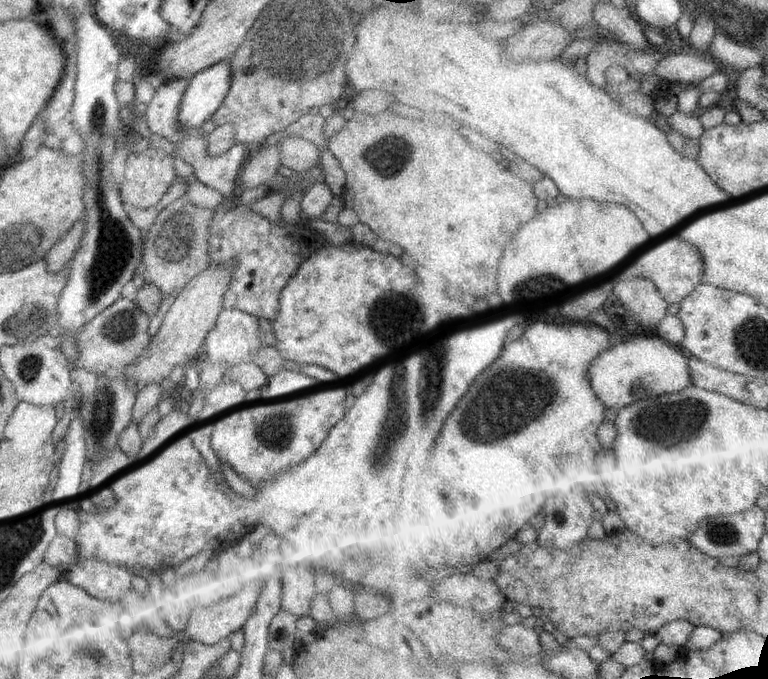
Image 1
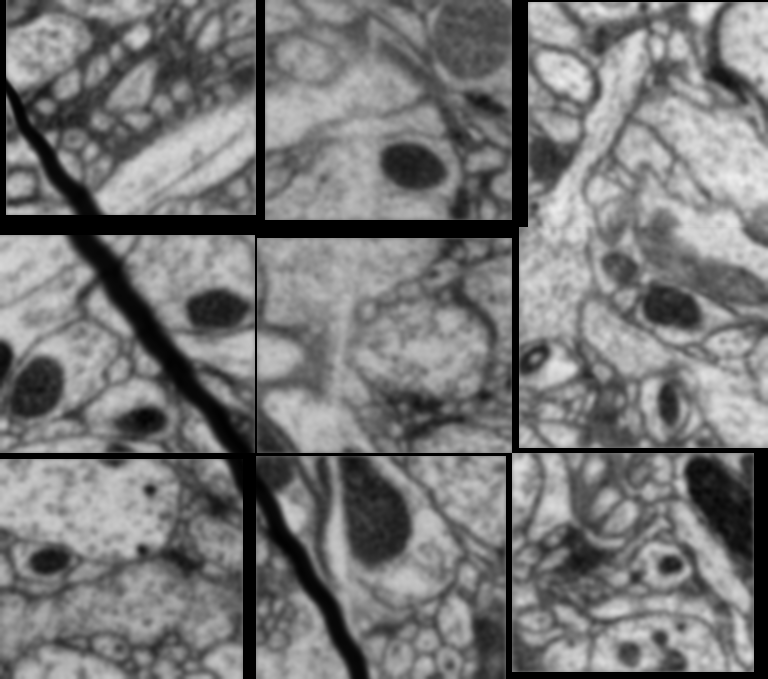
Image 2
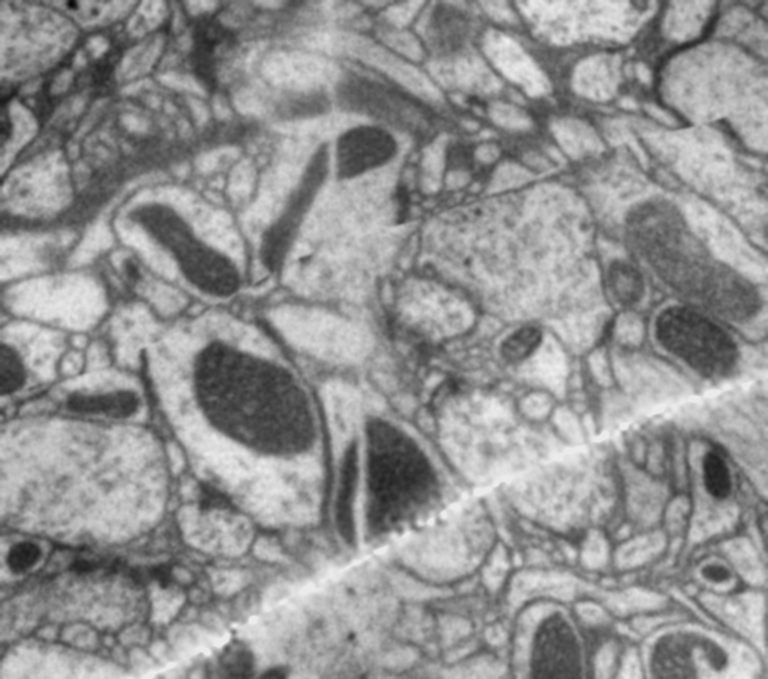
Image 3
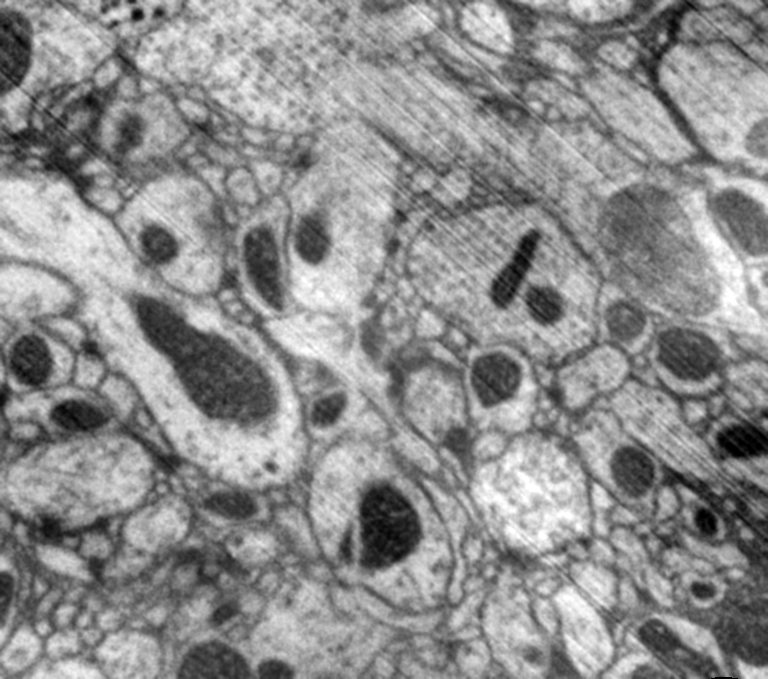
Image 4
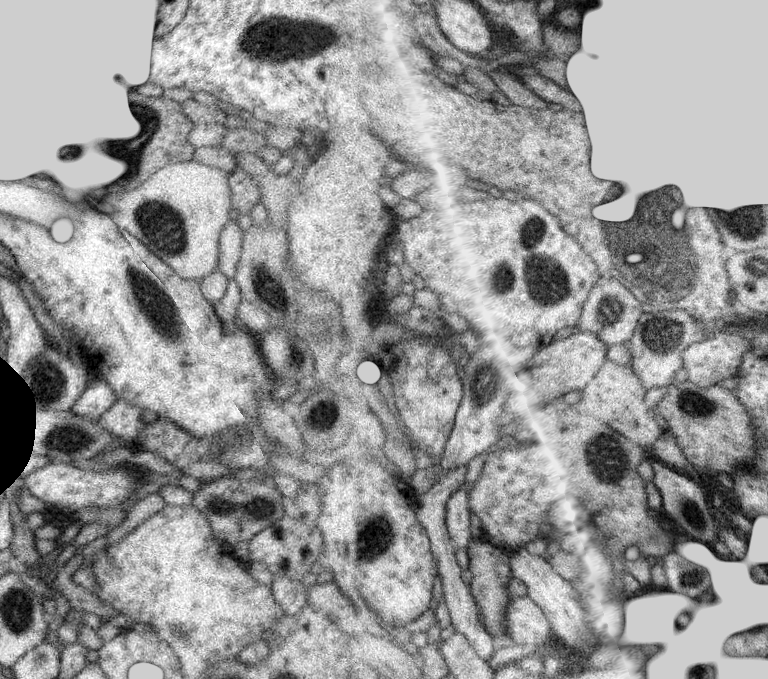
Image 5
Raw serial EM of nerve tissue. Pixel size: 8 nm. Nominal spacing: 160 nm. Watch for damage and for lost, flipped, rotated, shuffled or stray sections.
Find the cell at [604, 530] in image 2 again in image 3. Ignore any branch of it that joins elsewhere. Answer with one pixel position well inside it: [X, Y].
[638, 551]

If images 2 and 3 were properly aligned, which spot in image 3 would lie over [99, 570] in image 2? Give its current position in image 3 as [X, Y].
[77, 558]

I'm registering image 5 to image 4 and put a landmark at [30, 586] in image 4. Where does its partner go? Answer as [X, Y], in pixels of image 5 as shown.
[42, 593]

